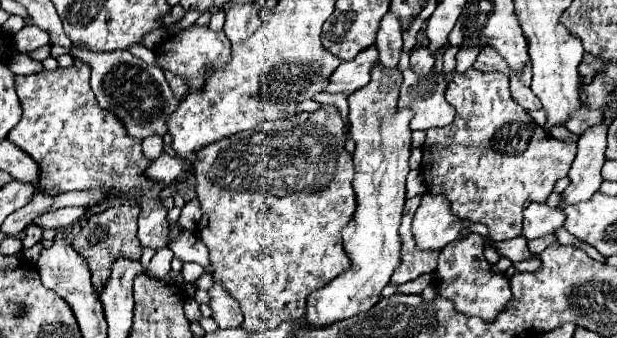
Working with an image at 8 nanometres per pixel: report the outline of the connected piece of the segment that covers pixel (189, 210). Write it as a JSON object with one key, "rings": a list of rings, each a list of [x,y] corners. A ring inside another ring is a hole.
{"rings":[[[197,198],[185,204],[182,208],[179,223],[183,228],[196,230],[201,219],[202,212],[200,202]]]}

